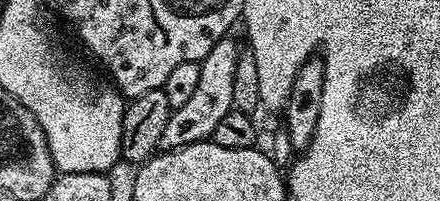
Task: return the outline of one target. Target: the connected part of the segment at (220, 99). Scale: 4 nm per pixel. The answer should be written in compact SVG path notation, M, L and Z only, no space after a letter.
M228 35L213 43L213 51L205 55L199 62L201 79L197 83L197 91L193 91L183 106L177 107L169 115L169 123L165 123L165 131L161 135L159 149L180 149L189 143L206 141L211 138L213 131L217 131L217 123L233 107L233 74L241 46L234 41L234 36Z

